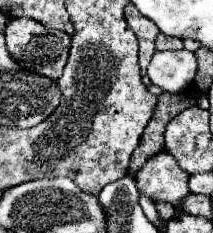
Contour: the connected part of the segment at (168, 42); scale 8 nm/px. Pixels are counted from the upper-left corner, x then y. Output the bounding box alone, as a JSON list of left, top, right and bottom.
[156,34,182,50]

